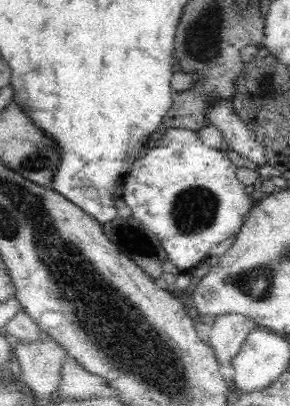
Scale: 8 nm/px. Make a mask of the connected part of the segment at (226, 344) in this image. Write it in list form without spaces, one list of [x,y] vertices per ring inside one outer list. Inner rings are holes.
[[[230,313],[216,316],[210,328],[208,344],[226,372],[230,369],[230,360],[236,356],[236,352],[240,350],[248,334],[256,328],[260,328],[256,322],[242,314]]]

